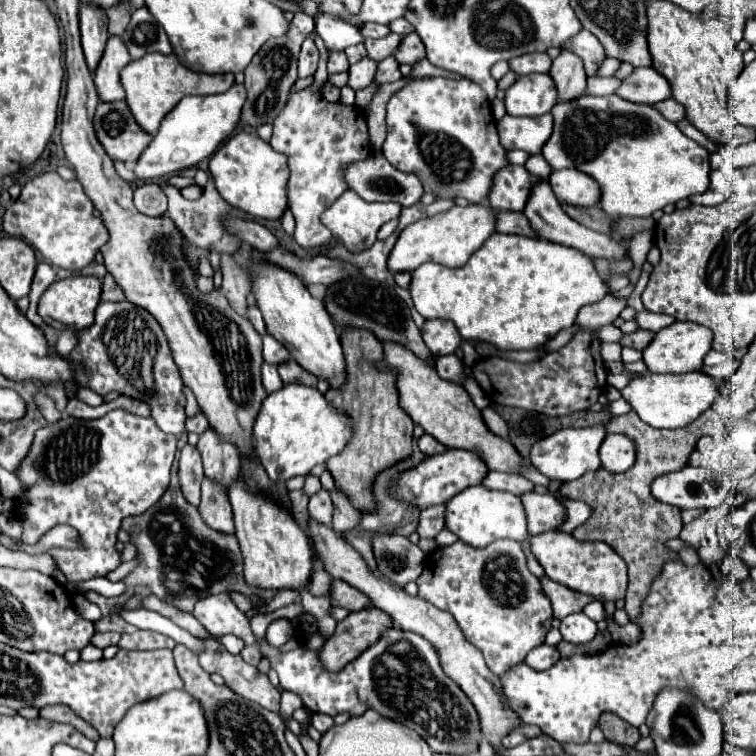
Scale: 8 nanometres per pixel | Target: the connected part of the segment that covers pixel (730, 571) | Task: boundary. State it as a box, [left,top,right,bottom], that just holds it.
[722,554,748,580]

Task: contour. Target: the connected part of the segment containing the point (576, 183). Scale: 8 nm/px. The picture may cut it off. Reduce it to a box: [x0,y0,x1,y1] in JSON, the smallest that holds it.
[548,170,600,206]

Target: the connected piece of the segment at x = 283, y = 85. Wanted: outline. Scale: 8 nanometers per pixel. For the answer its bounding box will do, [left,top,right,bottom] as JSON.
[242,12,314,126]

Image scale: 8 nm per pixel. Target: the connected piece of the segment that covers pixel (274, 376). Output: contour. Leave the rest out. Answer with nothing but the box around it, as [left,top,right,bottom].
[262,364,284,394]

